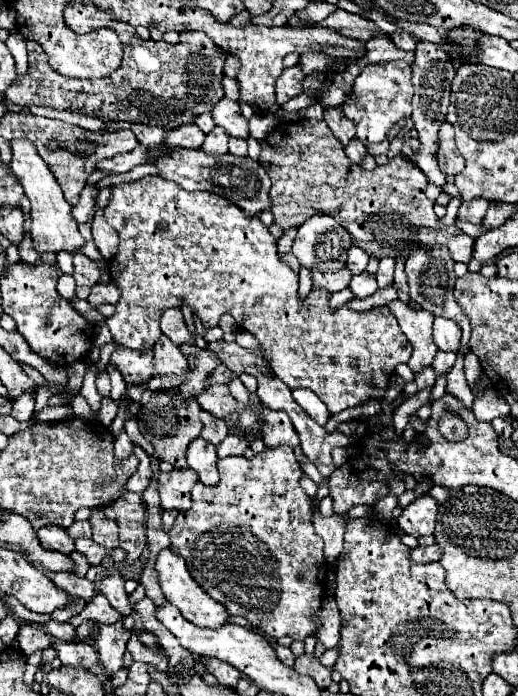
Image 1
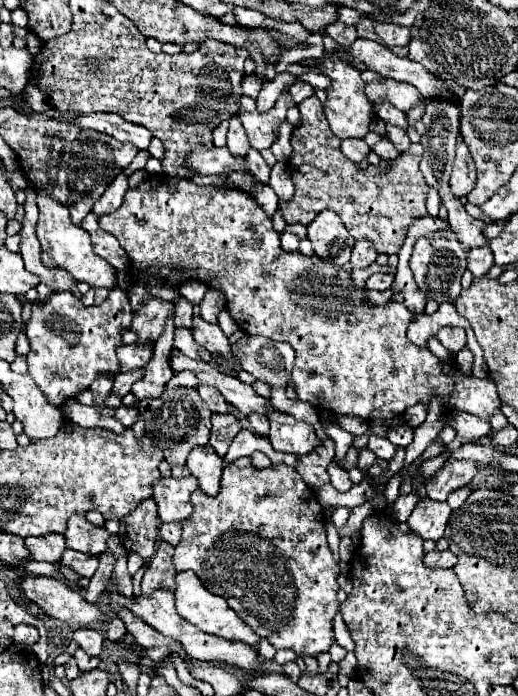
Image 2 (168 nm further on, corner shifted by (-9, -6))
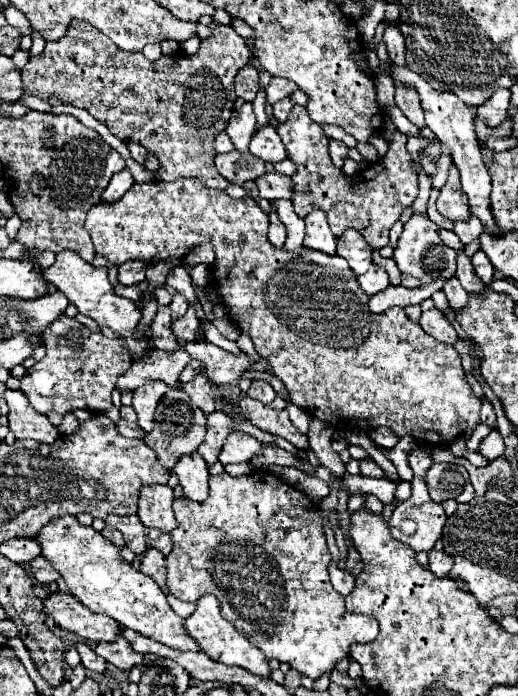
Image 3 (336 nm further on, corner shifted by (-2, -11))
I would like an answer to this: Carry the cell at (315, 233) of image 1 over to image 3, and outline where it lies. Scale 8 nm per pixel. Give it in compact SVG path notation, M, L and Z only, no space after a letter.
M315 209L303 221L305 221L305 229L307 229L303 245L307 249L315 249L315 251L323 251L327 255L335 255L337 239L327 225L327 215L323 211Z

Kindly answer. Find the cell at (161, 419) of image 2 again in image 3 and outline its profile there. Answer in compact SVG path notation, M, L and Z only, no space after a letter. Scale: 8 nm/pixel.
M169 389L157 405L155 411L155 427L145 435L145 443L155 449L159 463L165 469L173 469L181 455L195 453L205 437L205 415L191 403L191 399L181 389Z

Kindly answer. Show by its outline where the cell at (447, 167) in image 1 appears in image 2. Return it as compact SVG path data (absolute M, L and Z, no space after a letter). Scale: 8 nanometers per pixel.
M458 140L450 188L456 196L466 196L474 188L474 182L476 182L476 168L474 168L474 162L470 158L470 150L468 150L464 140Z

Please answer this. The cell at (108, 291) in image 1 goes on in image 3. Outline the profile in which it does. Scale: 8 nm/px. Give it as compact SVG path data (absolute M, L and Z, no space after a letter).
M61 315L43 333L47 355L21 379L21 391L27 395L31 407L39 413L57 411L61 415L75 409L87 409L91 413L105 413L113 407L111 391L117 379L131 367L131 357L119 343L103 333L91 333L77 319Z

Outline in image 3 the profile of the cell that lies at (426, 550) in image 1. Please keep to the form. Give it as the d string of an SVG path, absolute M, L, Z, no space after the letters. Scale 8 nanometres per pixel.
M431 549L427 555L429 555L429 571L433 571L437 577L447 577L453 567L453 559L437 549Z

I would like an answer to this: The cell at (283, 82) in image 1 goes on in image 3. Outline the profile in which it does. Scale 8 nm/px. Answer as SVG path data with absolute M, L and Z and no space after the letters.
M265 125L263 129L257 129L251 137L251 147L249 151L257 157L261 157L263 161L271 161L271 163L277 163L277 161L283 161L287 159L287 151L275 131L275 127L271 125Z

